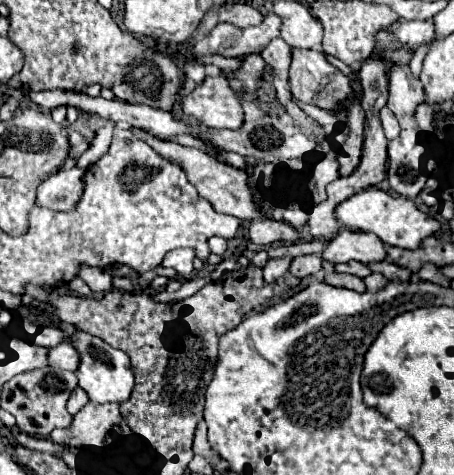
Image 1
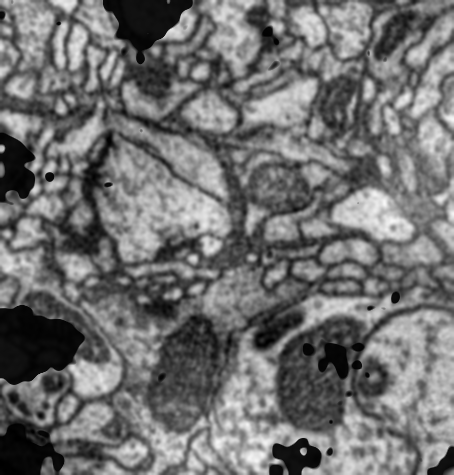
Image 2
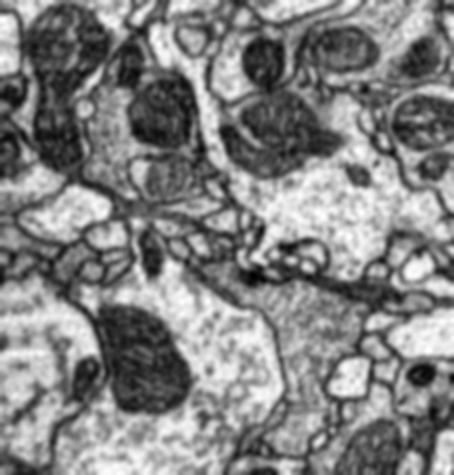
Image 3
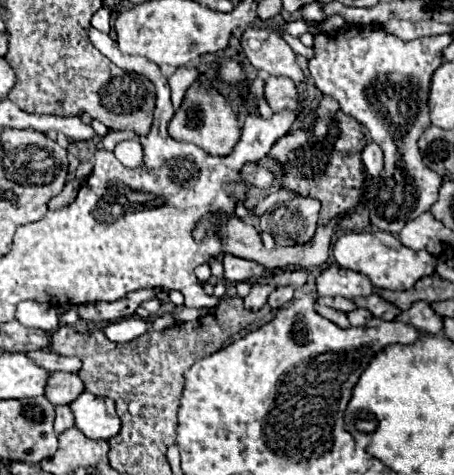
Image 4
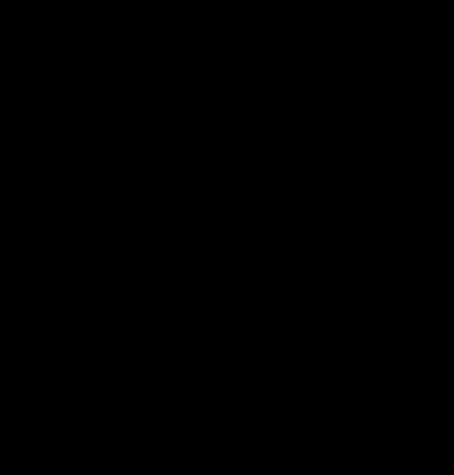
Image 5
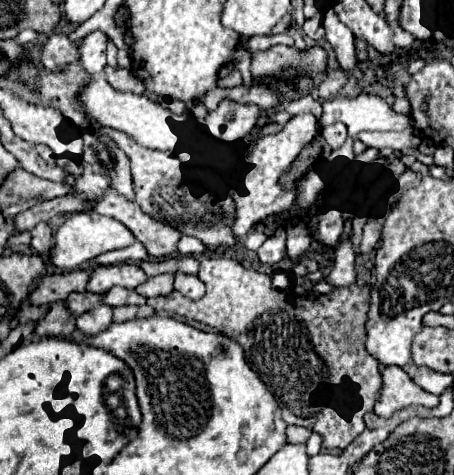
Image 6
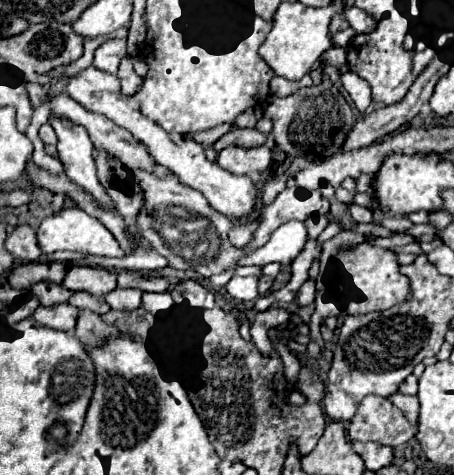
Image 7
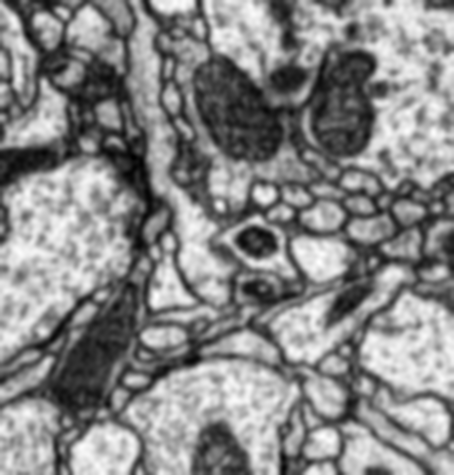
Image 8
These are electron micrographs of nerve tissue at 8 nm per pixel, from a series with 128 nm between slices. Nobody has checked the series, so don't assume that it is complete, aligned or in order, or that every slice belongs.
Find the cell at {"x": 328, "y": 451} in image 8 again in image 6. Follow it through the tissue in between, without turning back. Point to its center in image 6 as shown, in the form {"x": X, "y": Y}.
{"x": 92, "y": 55}

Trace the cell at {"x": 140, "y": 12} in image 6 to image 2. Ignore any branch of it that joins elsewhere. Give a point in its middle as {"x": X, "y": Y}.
{"x": 239, "y": 41}

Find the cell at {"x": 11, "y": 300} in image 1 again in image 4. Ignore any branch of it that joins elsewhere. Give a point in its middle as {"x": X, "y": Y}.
{"x": 12, "y": 336}

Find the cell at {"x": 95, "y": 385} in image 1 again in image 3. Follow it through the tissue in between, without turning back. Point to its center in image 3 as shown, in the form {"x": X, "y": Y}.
{"x": 350, "y": 378}

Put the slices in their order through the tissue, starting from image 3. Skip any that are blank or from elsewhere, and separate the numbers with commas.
3, 4, 1, 2, 6, 7, 8

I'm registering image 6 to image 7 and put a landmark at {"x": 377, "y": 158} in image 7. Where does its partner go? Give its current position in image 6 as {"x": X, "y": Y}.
{"x": 370, "y": 91}

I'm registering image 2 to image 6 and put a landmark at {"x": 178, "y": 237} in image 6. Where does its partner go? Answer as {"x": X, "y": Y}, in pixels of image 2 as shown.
{"x": 274, "y": 228}

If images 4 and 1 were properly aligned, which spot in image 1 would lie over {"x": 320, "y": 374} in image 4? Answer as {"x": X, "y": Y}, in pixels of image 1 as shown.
{"x": 339, "y": 340}

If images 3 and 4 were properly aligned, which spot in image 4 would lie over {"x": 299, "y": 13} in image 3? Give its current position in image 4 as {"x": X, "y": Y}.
{"x": 159, "y": 58}

